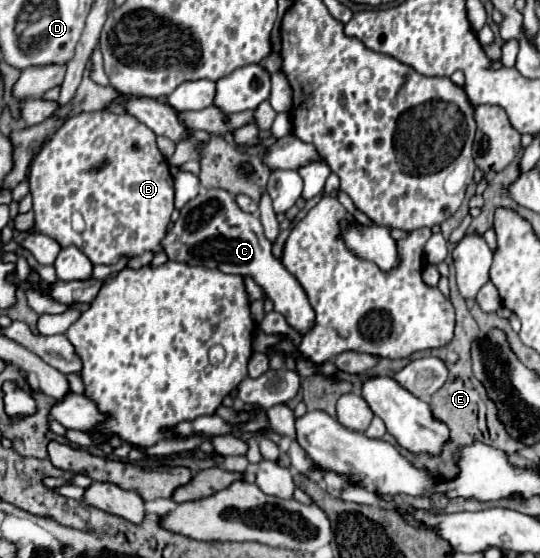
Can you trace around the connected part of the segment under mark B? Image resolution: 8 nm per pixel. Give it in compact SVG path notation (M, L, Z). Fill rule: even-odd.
M83 111L69 117L35 157L29 173L29 191L33 197L37 231L55 239L61 247L75 245L93 265L115 265L121 257L135 257L145 251L163 251L161 239L167 235L167 225L171 223L171 213L175 210L173 177L167 159L155 145L155 133L127 113ZM73 211L79 211L85 219L85 229L81 233L71 227Z

